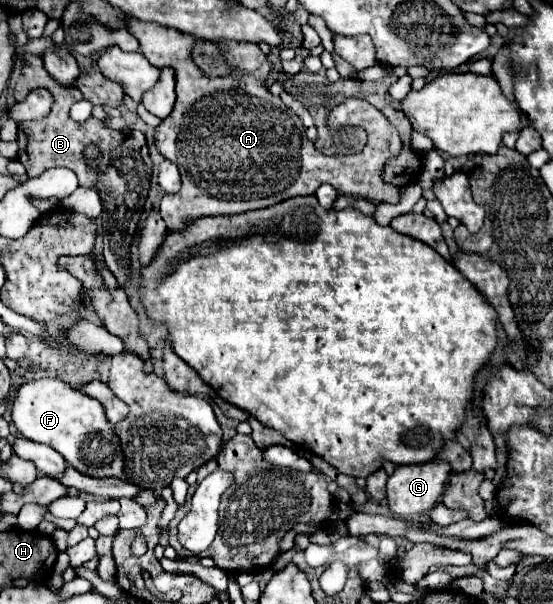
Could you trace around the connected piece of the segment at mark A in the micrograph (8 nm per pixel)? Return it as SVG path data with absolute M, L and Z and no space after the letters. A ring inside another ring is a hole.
M134 17L124 21L124 27L140 41L142 55L156 67L174 67L176 69L176 105L172 113L162 119L156 127L156 147L162 157L176 163L182 175L182 187L174 195L164 195L160 201L160 213L166 221L168 229L180 229L188 219L204 217L204 215L236 215L252 209L270 207L282 203L284 199L296 195L314 195L316 189L324 183L336 187L336 191L352 197L362 197L370 201L386 201L396 203L400 197L400 189L388 185L382 179L382 169L388 157L396 157L402 151L402 139L398 131L388 123L388 119L372 107L368 101L360 99L346 99L332 111L332 125L358 125L364 127L368 133L368 147L362 149L358 155L344 155L332 157L320 153L314 143L306 137L304 125L300 117L282 103L280 97L272 95L266 87L274 65L268 61L268 55L258 49L258 45L248 41L218 41L218 47L226 59L226 63L234 69L224 77L208 77L200 67L196 67L192 59L192 47L198 37L180 33L176 29L160 27L156 23L146 23Z

